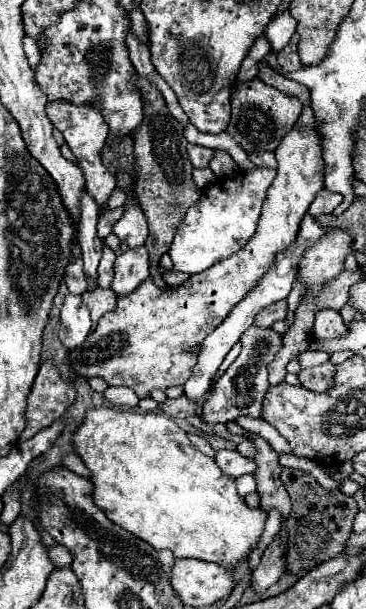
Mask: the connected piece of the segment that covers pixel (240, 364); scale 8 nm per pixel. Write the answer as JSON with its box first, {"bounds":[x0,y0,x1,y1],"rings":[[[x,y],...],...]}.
{"bounds":[201,326,283,424],"rings":[[[251,326],[243,336],[241,336],[243,350],[237,356],[237,360],[227,368],[227,372],[221,376],[221,380],[215,384],[215,390],[209,394],[207,402],[203,404],[203,414],[201,418],[209,424],[225,424],[229,420],[235,420],[237,416],[253,416],[261,418],[261,402],[263,394],[269,388],[267,380],[267,364],[273,362],[275,354],[283,346],[283,334],[275,332],[273,328],[261,328],[261,326]]]}

